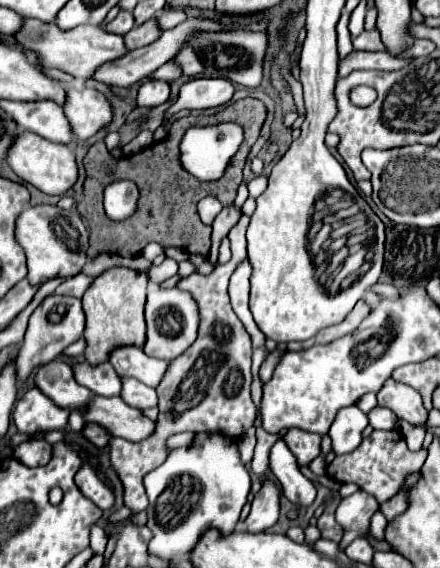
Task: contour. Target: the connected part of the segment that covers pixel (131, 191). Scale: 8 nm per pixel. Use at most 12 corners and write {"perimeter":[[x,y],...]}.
{"perimeter":[[134,182],[110,184],[104,210],[110,220],[124,220],[136,210]]}

